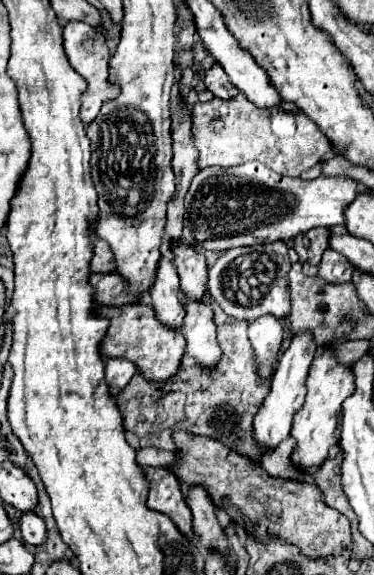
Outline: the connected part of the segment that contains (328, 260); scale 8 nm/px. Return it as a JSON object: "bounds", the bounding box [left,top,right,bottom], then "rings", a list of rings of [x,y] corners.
{"bounds":[318,249,354,283],"rings":[[[334,249],[324,251],[318,271],[322,279],[326,279],[328,283],[348,283],[352,281],[352,273],[354,273],[354,265],[344,255],[336,253]]]}

